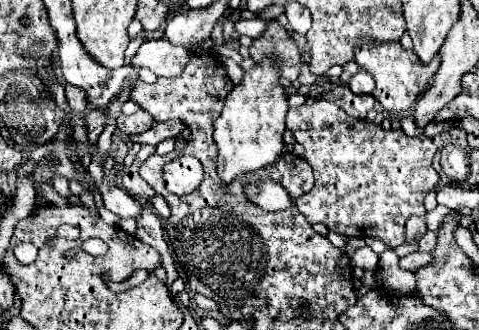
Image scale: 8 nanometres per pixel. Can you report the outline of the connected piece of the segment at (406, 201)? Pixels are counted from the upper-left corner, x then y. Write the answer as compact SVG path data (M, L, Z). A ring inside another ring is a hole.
M325 100L289 108L287 128L305 148L303 158L315 174L313 190L293 199L277 182L261 180L259 184L249 184L245 188L249 200L265 210L283 210L293 204L309 224L321 222L331 232L347 238L373 236L383 240L389 248L401 246L405 242L407 218L425 214L423 198L439 182L439 176L431 166L433 154L437 152L433 140L427 136L411 138L405 136L403 130L383 130L373 120L353 118L337 108L337 104Z

